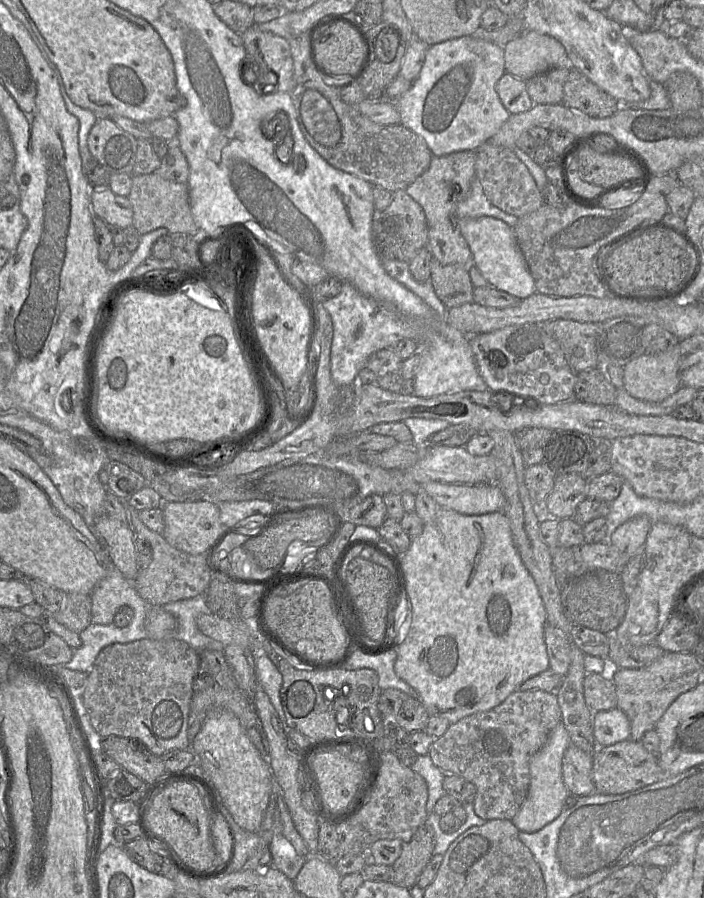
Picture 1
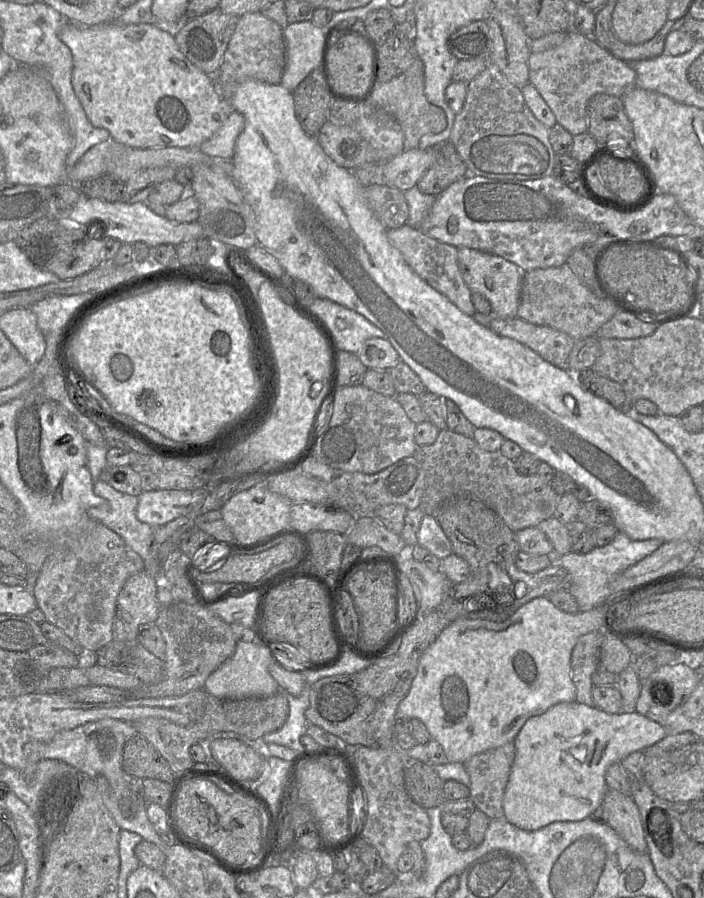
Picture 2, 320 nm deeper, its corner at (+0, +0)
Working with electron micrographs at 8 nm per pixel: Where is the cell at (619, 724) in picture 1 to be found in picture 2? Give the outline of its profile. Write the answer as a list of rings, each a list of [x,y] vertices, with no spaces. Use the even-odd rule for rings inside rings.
[[[576,701],[555,704],[544,713],[527,719],[514,740],[515,757],[503,797],[503,811],[505,819],[522,830],[534,831],[556,821],[580,821],[591,817],[591,815],[600,808],[604,795],[608,790],[605,782],[605,773],[607,768],[612,763],[620,762],[632,752],[643,751],[645,748],[662,740],[665,736],[667,736],[667,732],[661,724],[637,712],[609,714],[596,706],[590,707]]]

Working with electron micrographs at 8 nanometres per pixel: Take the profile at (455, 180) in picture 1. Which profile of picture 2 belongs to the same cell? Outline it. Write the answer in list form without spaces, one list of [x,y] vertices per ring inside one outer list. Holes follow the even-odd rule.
[[[458,248],[457,261],[462,278],[470,291],[483,295],[490,303],[495,317],[517,317],[524,272],[514,263],[491,253]]]

